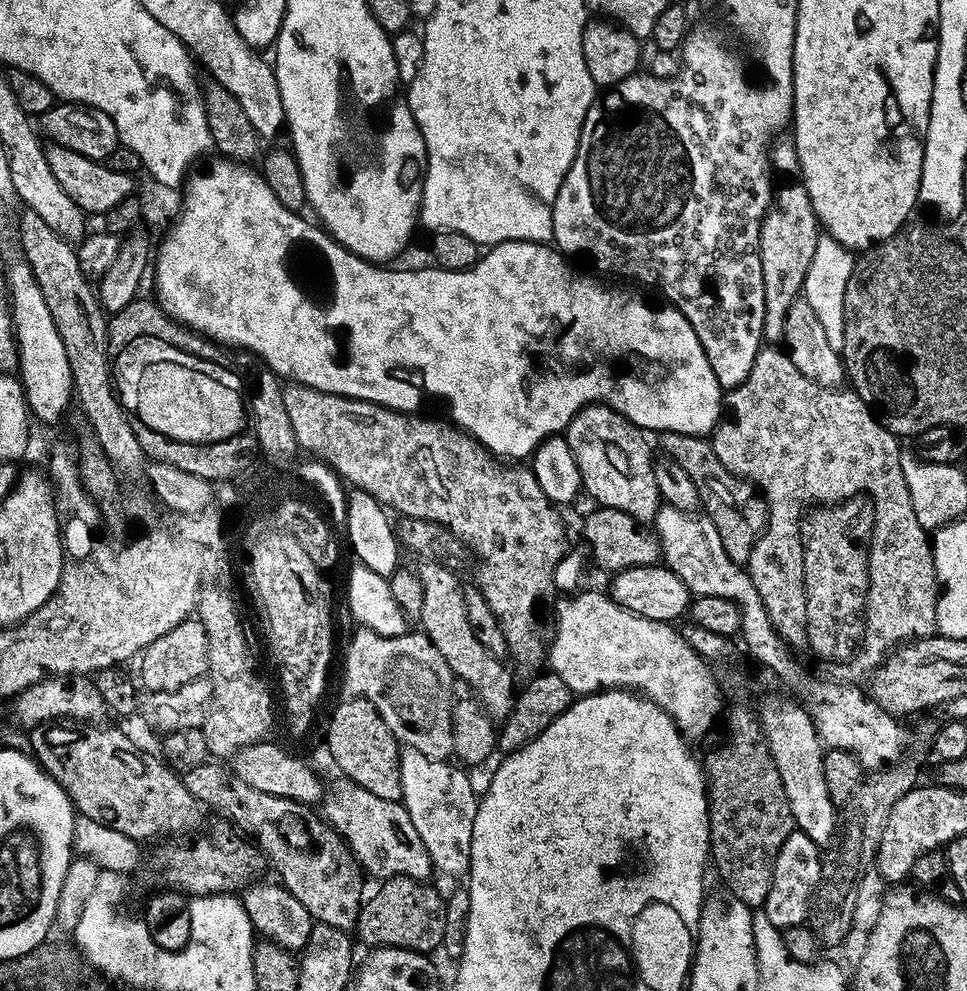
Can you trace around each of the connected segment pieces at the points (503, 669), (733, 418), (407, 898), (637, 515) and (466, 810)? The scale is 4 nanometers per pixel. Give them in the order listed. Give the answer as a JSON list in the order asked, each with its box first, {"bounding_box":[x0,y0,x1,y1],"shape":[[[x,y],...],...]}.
[{"bounding_box":[418,563,518,722],"shape":[[[421,563],[418,575],[422,582],[424,597],[422,598],[422,614],[419,623],[424,623],[423,635],[436,649],[442,658],[446,658],[446,666],[450,666],[457,680],[466,682],[470,690],[474,690],[476,699],[484,705],[485,712],[493,721],[503,722],[514,710],[518,695],[518,684],[505,661],[494,658],[478,637],[474,635],[474,626],[470,626],[470,610],[466,606],[465,585],[460,585],[460,576],[449,568],[437,564]]]},{"bounding_box":[710,346,940,657],"shape":[[[768,346],[760,351],[756,359],[754,370],[750,370],[750,378],[742,382],[742,386],[731,389],[723,397],[722,415],[720,423],[716,425],[715,432],[710,437],[710,443],[714,454],[718,454],[718,462],[726,466],[728,472],[740,476],[744,480],[751,480],[755,487],[759,488],[761,493],[768,501],[768,529],[760,535],[760,541],[754,546],[754,554],[749,558],[746,571],[749,578],[754,582],[774,626],[780,631],[781,636],[789,645],[803,645],[806,640],[808,630],[808,603],[806,602],[806,590],[804,589],[804,547],[800,537],[800,521],[804,519],[806,510],[811,510],[817,506],[827,506],[829,504],[841,504],[843,500],[849,500],[855,496],[865,495],[872,501],[876,511],[876,521],[872,531],[872,543],[868,553],[868,610],[866,613],[866,652],[872,656],[883,657],[891,653],[899,646],[903,646],[914,640],[927,640],[929,636],[937,635],[938,629],[938,602],[940,601],[940,579],[936,577],[936,553],[934,551],[933,541],[930,539],[929,532],[918,523],[918,518],[914,515],[914,502],[910,502],[910,486],[906,486],[906,474],[902,474],[902,455],[901,441],[890,430],[886,430],[879,420],[873,416],[872,411],[862,402],[855,391],[837,390],[834,388],[823,388],[818,386],[818,382],[810,382],[798,366],[788,357],[787,351],[781,350],[776,346]]]},{"bounding_box":[358,876,445,954],"shape":[[[399,876],[393,880],[383,881],[379,885],[380,893],[376,900],[363,905],[358,925],[358,937],[365,944],[365,949],[375,950],[389,947],[390,940],[384,936],[376,936],[376,920],[392,920],[392,936],[395,947],[411,952],[436,954],[441,951],[444,942],[444,910],[445,897],[424,896],[425,885],[418,880]]]},{"bounding_box":[566,404,662,526],"shape":[[[602,404],[582,409],[566,433],[570,450],[574,450],[574,462],[578,462],[582,474],[584,492],[593,496],[599,507],[622,510],[645,526],[655,521],[662,507],[658,482],[654,478],[656,460],[647,438],[626,417]]]},{"bounding_box":[400,748,481,877],"shape":[[[404,748],[400,753],[400,769],[402,770],[402,790],[404,809],[410,814],[410,822],[418,829],[422,842],[426,842],[426,850],[432,859],[433,869],[444,876],[467,877],[472,870],[472,843],[474,842],[474,822],[478,818],[481,797],[476,796],[476,788],[469,773],[463,767],[452,762],[431,760],[413,748]]]}]

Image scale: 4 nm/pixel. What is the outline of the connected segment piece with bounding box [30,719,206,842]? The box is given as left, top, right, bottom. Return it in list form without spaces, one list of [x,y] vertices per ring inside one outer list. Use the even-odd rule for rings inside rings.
[[[67,719],[63,722],[53,722],[51,724],[39,724],[37,728],[31,729],[30,736],[32,736],[31,755],[34,757],[37,764],[45,769],[48,775],[52,776],[57,782],[66,790],[66,794],[72,799],[72,804],[79,812],[81,817],[92,819],[98,822],[99,825],[113,828],[119,834],[124,834],[126,838],[130,838],[137,842],[144,842],[144,840],[168,840],[171,836],[184,836],[187,832],[192,832],[206,817],[205,809],[196,801],[194,794],[190,794],[190,790],[186,790],[181,773],[173,770],[159,755],[151,756],[148,752],[143,752],[130,737],[124,732],[118,732],[110,728],[100,728],[104,726],[97,726],[92,722],[77,722]]]

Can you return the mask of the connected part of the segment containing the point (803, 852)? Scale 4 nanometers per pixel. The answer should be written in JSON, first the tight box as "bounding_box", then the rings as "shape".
{"bounding_box":[762,830,826,928],"shape":[[[797,830],[786,838],[786,846],[782,846],[782,854],[778,854],[778,866],[774,866],[774,886],[770,890],[770,898],[766,898],[762,909],[776,928],[802,928],[809,923],[814,901],[826,876],[826,860],[820,856],[823,856],[822,850],[806,833]]]}

